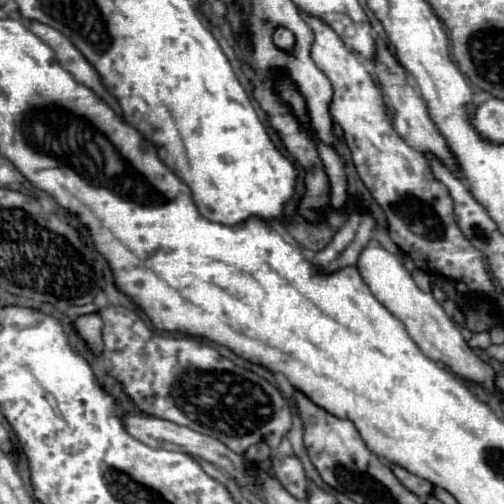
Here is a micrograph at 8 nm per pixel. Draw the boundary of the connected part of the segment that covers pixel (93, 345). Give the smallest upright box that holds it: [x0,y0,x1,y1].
[73,314,103,356]

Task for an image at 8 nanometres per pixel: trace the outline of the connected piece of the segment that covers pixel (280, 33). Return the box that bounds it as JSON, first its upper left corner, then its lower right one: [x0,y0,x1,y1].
[273,28,295,50]

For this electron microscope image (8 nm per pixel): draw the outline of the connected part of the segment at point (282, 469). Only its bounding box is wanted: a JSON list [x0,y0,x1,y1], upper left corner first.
[273,456,309,500]

